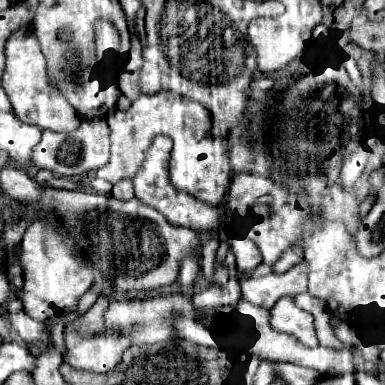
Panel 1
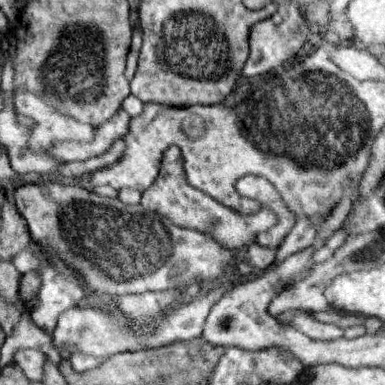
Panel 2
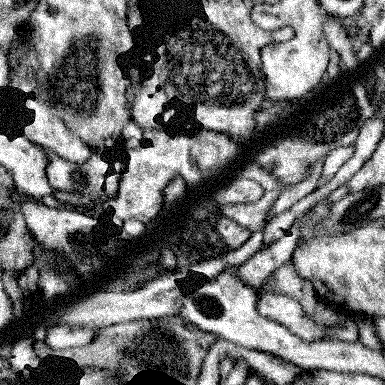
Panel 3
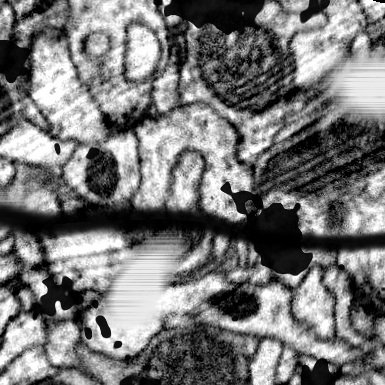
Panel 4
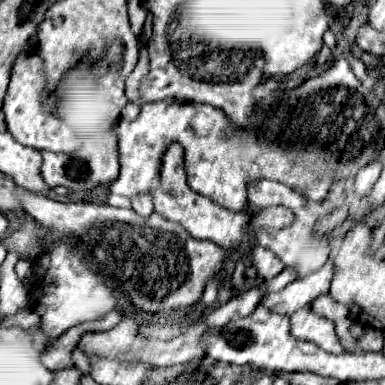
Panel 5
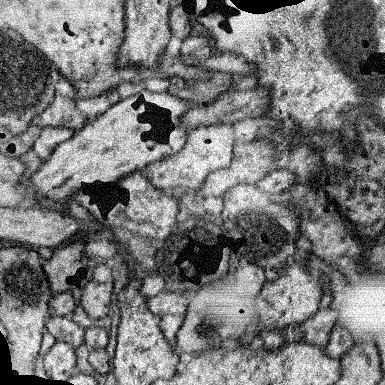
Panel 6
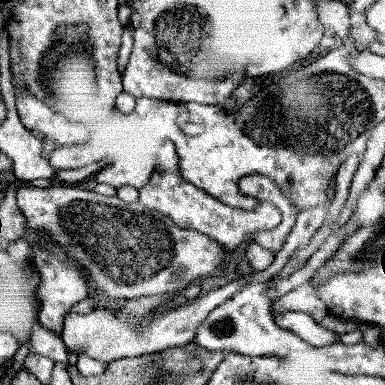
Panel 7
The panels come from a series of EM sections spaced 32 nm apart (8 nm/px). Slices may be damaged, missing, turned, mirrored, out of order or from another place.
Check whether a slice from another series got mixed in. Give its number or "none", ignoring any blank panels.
6

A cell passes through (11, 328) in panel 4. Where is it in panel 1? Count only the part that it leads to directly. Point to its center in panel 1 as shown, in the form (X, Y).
(11, 357)

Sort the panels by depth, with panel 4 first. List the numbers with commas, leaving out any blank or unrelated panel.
4, 1, 5, 3, 7, 2

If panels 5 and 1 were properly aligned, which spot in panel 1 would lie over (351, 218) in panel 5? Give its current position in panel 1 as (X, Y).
(331, 216)

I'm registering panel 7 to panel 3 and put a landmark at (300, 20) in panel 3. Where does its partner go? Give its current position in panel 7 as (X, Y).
(293, 0)

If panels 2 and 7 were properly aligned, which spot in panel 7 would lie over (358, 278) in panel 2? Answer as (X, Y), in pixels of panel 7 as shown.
(355, 282)

